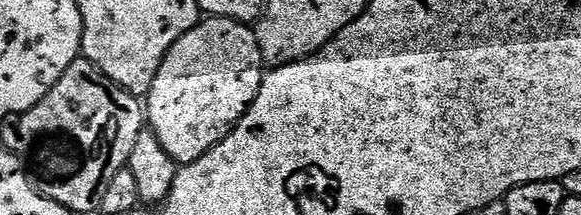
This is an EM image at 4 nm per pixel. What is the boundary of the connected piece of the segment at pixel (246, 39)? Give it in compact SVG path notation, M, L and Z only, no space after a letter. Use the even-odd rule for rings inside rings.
M226 16L202 19L191 30L187 30L187 34L183 34L183 38L179 38L171 50L167 50L159 66L159 74L155 74L155 82L151 82L147 93L148 127L178 165L195 162L223 138L227 138L227 134L241 121L251 102L255 102L266 71L267 65L261 57L257 33L248 23L229 20Z

